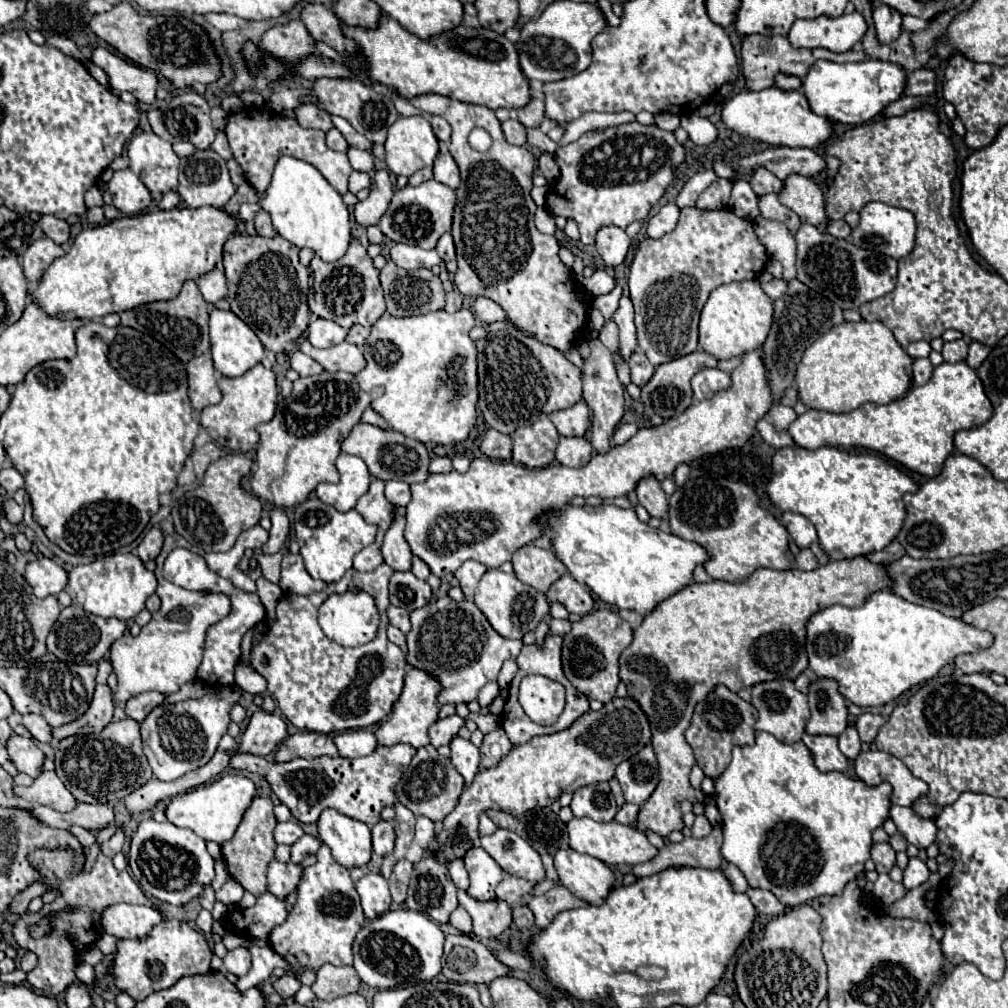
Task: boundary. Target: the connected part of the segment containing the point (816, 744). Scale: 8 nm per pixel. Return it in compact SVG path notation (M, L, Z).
M807 732L803 734L803 742L815 756L815 766L821 772L845 772L849 766L849 760L841 756L841 750L837 748L837 738L835 736L809 736Z

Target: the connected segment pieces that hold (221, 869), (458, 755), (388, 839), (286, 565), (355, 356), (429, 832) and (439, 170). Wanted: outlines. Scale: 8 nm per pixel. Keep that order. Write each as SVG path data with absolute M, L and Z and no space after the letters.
M221 860L221 862L215 864L215 880L213 880L211 888L213 888L215 892L219 892L219 888L223 886L223 882L225 882L227 878L229 878L229 872L227 872L227 868L225 868L225 862Z
M455 736L451 740L451 762L463 774L465 784L469 786L479 772L479 748L471 740Z
M379 820L375 826L371 826L371 834L373 834L373 852L375 854L389 854L393 850L393 822L387 820Z
M285 554L283 562L281 562L281 582L279 582L283 592L295 592L295 594L313 594L313 592L321 592L325 588L323 580L313 580L309 576L309 572L305 572L305 564L301 560L301 556L293 556L293 554Z
M305 340L299 348L301 348L301 352L315 358L327 372L343 370L343 372L357 374L357 372L361 372L361 368L365 368L365 356L363 356L361 348L355 344L349 344L349 342L341 342L327 350L317 350Z
M419 816L419 818L417 818L417 826L415 826L415 838L417 838L417 842L419 842L423 848L427 848L429 842L433 840L433 834L435 834L435 824L433 824L429 818Z
M443 144L441 146L441 154L439 158L435 160L435 166L433 166L433 174L435 174L435 180L441 182L441 184L447 184L449 188L457 190L459 184L461 184L461 178L459 178L459 168L455 164L455 160L451 158L447 146Z

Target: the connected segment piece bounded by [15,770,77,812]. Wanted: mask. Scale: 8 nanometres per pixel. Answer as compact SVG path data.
M43 772L31 786L15 786L15 796L31 802L31 804L45 804L59 812L71 812L77 806L73 794L65 788L55 772Z

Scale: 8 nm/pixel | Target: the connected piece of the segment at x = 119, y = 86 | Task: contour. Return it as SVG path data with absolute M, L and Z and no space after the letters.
M95 48L91 54L91 62L103 68L109 78L111 86L121 92L131 92L137 96L139 102L155 102L155 90L157 90L157 76L153 70L135 66L127 62L123 56L109 52L107 48Z

